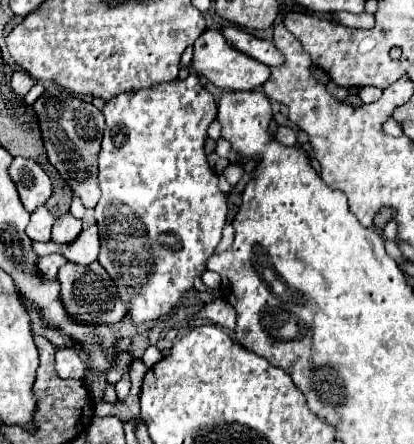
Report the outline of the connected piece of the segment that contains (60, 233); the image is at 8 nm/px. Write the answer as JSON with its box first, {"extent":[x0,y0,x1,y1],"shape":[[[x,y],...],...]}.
{"extent":[51,214,83,244],"shape":[[[63,214],[53,224],[51,240],[59,242],[59,244],[69,244],[69,242],[73,242],[81,234],[81,230],[83,230],[81,228],[81,220],[73,218],[71,214]]]}

